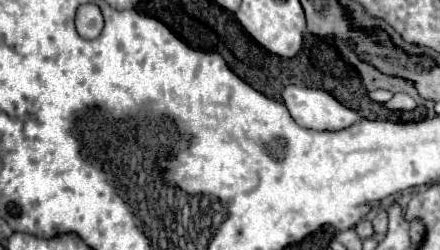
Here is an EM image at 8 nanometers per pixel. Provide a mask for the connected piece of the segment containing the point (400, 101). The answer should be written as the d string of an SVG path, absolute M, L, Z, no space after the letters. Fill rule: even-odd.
M395 94L385 106L391 110L413 110L417 106L417 102L409 94Z

